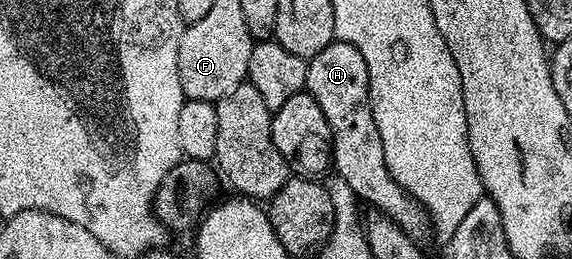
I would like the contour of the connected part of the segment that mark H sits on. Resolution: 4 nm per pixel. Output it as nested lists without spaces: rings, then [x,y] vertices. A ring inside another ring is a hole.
[[[334,40],[324,47],[324,51],[309,58],[305,92],[310,93],[316,103],[320,103],[320,111],[324,111],[324,119],[328,119],[328,127],[334,136],[333,172],[344,183],[348,183],[348,187],[352,187],[359,202],[366,204],[367,201],[371,210],[388,218],[413,239],[431,236],[432,226],[426,208],[402,189],[396,179],[392,179],[384,163],[384,143],[380,143],[380,131],[372,115],[368,63],[364,63],[364,55],[360,55],[352,43]]]

